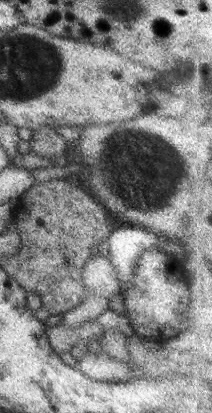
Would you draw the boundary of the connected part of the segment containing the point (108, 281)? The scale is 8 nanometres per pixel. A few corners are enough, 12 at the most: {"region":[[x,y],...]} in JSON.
{"region":[[102,254],[83,269],[85,298],[64,312],[73,328],[98,318],[120,293],[118,270]]}

